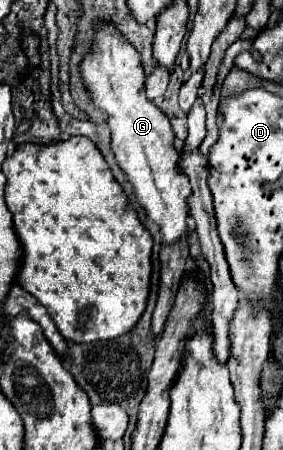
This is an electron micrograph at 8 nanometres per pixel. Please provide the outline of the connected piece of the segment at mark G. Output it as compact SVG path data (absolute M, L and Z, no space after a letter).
M104 25L96 37L96 45L80 67L82 79L94 103L108 113L112 149L118 165L134 185L136 199L146 209L148 217L160 227L164 243L176 243L188 233L186 199L190 195L190 183L178 169L180 153L174 147L174 131L168 117L144 95L144 69L136 49L130 47L114 25Z

